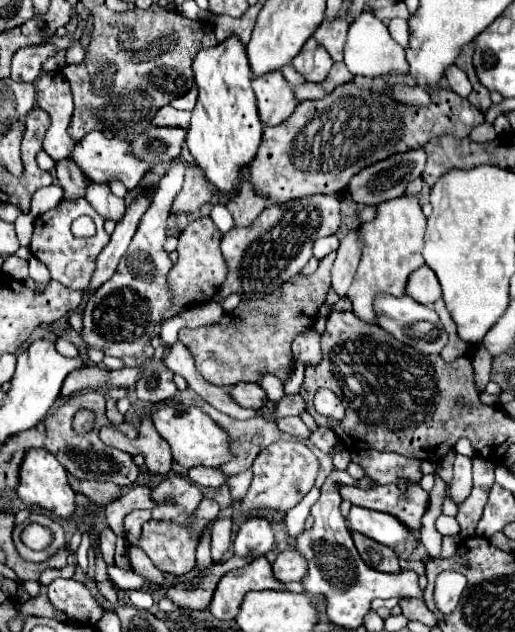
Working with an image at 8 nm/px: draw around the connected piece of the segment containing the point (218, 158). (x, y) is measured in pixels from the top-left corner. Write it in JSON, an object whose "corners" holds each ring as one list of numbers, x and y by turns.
{"corners":[[229,35,223,43,201,49,193,59,193,73,199,97,187,131,187,147,207,179,227,197,239,181,239,169,253,161,263,133,245,45,237,35]]}

